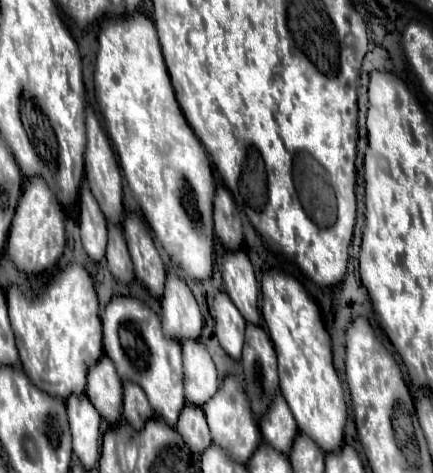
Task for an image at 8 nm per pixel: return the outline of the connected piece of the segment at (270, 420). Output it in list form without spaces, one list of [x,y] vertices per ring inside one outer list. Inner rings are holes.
[[[281,395],[275,397],[271,403],[271,409],[263,415],[259,423],[263,441],[271,445],[275,451],[287,455],[291,451],[291,443],[295,441],[297,435],[297,423]]]

